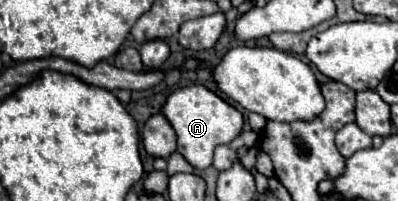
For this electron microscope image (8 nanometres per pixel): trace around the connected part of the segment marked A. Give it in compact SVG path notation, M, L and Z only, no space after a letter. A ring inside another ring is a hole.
M201 85L175 89L167 97L161 113L177 133L177 153L181 153L195 169L207 169L213 161L213 149L231 143L243 129L243 115L213 91Z

